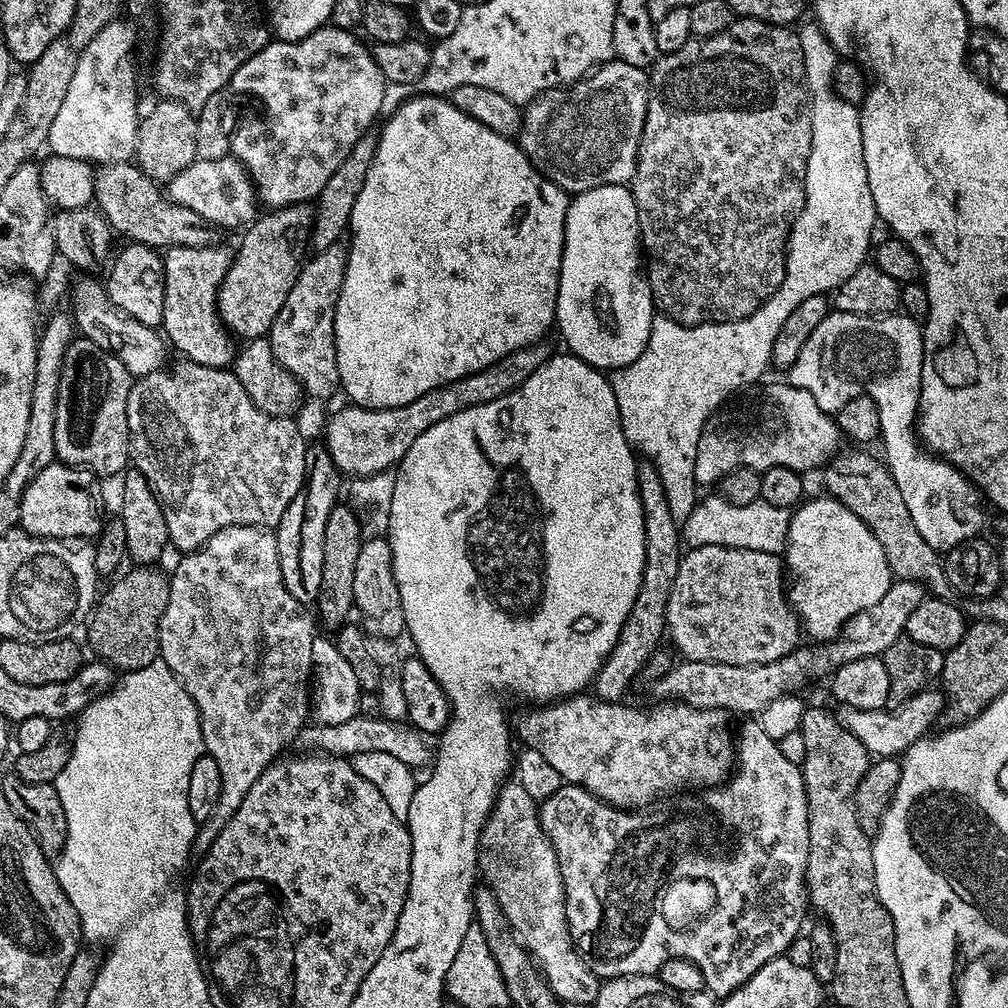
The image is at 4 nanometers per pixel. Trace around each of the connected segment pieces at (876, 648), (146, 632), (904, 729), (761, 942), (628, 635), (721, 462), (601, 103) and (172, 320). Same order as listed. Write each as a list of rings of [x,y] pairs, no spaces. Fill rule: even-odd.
[[[896,580],[886,590],[878,602],[868,608],[866,611],[860,611],[858,614],[850,617],[840,630],[840,635],[834,640],[820,642],[811,645],[812,648],[798,646],[788,655],[780,659],[775,659],[770,663],[751,664],[750,666],[730,666],[729,663],[712,663],[702,662],[701,660],[681,661],[668,669],[664,676],[653,681],[652,692],[660,702],[679,702],[688,704],[692,708],[720,708],[729,714],[735,712],[753,712],[759,714],[774,702],[779,696],[786,696],[795,693],[808,678],[808,676],[829,675],[833,670],[845,665],[846,662],[857,661],[858,658],[882,656],[885,650],[897,641],[905,631],[905,624],[909,621],[910,616],[921,605],[926,598],[926,589],[924,585],[916,583],[913,580]]]
[[[132,566],[119,578],[113,579],[108,589],[103,589],[98,603],[92,609],[90,619],[87,621],[88,640],[97,657],[105,664],[112,665],[113,669],[121,673],[133,672],[142,666],[150,666],[160,655],[160,619],[166,610],[168,601],[169,577],[159,572],[156,566]]]
[[[929,686],[924,691],[911,696],[898,710],[858,710],[857,708],[841,707],[838,719],[862,746],[866,746],[869,754],[876,758],[896,758],[907,753],[911,744],[919,744],[929,735],[928,730],[946,708],[946,697],[943,691],[934,690]]]
[[[758,722],[746,725],[740,736],[738,732],[734,740],[734,771],[729,779],[715,788],[688,790],[643,810],[625,810],[615,808],[605,800],[599,800],[597,796],[590,794],[585,788],[579,788],[577,784],[564,784],[554,794],[550,794],[550,798],[543,800],[539,810],[540,825],[546,838],[550,838],[550,846],[554,846],[554,854],[558,858],[564,883],[566,918],[573,945],[595,976],[604,980],[613,980],[619,976],[650,976],[659,973],[662,962],[670,962],[670,958],[686,958],[694,962],[698,970],[702,970],[705,989],[713,997],[723,998],[738,990],[742,982],[758,974],[758,970],[762,970],[766,962],[785,955],[790,942],[794,942],[794,938],[801,935],[804,911],[809,911],[810,908],[806,886],[810,822],[804,773],[801,766],[794,765],[782,754],[777,741],[772,740]]]
[[[641,459],[636,465],[636,477],[646,526],[646,562],[642,570],[642,586],[638,586],[638,598],[634,598],[634,606],[618,634],[618,642],[614,650],[610,650],[594,681],[595,695],[609,702],[620,702],[627,697],[624,695],[635,682],[636,675],[639,677],[643,673],[650,657],[661,647],[660,639],[663,641],[666,636],[666,602],[670,598],[674,578],[678,578],[678,566],[682,559],[682,528],[670,514],[666,490],[662,490],[658,470],[648,460]]]
[[[787,382],[770,385],[765,390],[760,405],[756,408],[756,424],[740,424],[737,428],[724,428],[720,432],[716,422],[709,422],[702,430],[702,438],[698,438],[698,455],[694,458],[694,478],[697,485],[719,485],[728,473],[741,466],[757,470],[786,466],[801,474],[808,474],[811,468],[817,467],[816,469],[819,469],[827,464],[842,448],[840,427],[836,423],[831,423],[829,425],[831,432],[820,432],[820,419],[822,419],[822,413],[818,402],[812,400],[812,395],[809,392],[795,388],[793,384]]]
[[[613,58],[574,84],[551,88],[529,100],[522,112],[518,143],[534,167],[566,194],[585,192],[594,186],[628,184],[636,169],[638,146],[644,133],[650,76],[638,66]]]
[[[221,246],[205,248],[170,248],[164,257],[164,322],[167,343],[180,351],[185,360],[211,368],[228,368],[238,351],[233,337],[220,323],[216,299],[226,278],[232,256]]]

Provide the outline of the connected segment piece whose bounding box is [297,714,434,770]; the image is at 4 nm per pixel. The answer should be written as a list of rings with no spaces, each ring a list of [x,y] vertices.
[[[357,714],[347,723],[339,726],[308,724],[301,728],[297,741],[303,747],[301,748],[303,751],[323,752],[341,758],[352,758],[358,753],[370,752],[391,754],[403,765],[413,770],[424,767],[424,769],[427,769],[434,760],[433,749],[423,733],[406,722],[385,720],[381,716],[372,718],[364,716],[364,714]]]

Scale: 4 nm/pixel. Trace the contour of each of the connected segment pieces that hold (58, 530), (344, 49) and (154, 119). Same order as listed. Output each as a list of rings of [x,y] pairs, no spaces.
[[[54,462],[30,482],[26,494],[22,498],[22,514],[20,515],[19,527],[31,536],[49,536],[55,540],[65,540],[66,538],[92,538],[99,533],[102,527],[100,520],[100,484],[89,468],[75,468],[73,464]]]
[[[325,26],[317,32],[310,33],[306,38],[302,38],[298,42],[273,39],[265,48],[258,50],[258,54],[254,54],[249,60],[242,62],[242,66],[238,66],[238,70],[233,74],[230,85],[231,91],[237,97],[253,96],[260,103],[260,113],[257,116],[248,116],[245,120],[243,117],[237,123],[236,133],[232,135],[231,155],[244,165],[249,176],[251,176],[252,183],[256,186],[259,203],[265,209],[273,210],[285,208],[291,204],[307,204],[315,201],[316,197],[320,195],[322,186],[326,186],[326,181],[330,179],[330,174],[334,174],[334,170],[338,170],[338,166],[342,166],[342,158],[346,158],[346,154],[350,154],[350,150],[354,147],[354,142],[358,142],[358,138],[362,138],[364,133],[373,127],[372,123],[375,122],[376,115],[379,114],[380,107],[384,104],[386,81],[382,70],[375,64],[375,58],[371,54],[369,45],[359,35],[357,35],[358,37],[356,35],[355,31],[347,28]]]
[[[163,98],[157,99],[157,104],[149,110],[148,113],[143,113],[142,119],[139,121],[137,130],[136,130],[136,155],[134,157],[135,163],[144,171],[151,180],[157,182],[167,182],[173,180],[178,174],[182,174],[182,170],[186,170],[186,166],[190,166],[196,158],[196,117],[186,106],[182,106],[178,102],[173,100],[166,100]]]

